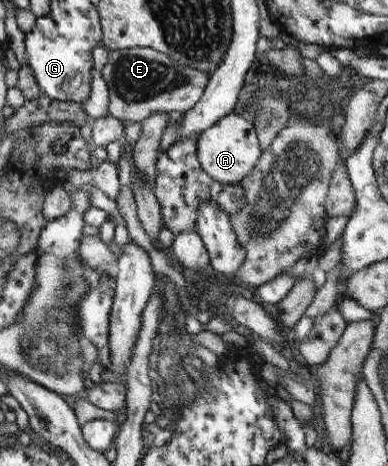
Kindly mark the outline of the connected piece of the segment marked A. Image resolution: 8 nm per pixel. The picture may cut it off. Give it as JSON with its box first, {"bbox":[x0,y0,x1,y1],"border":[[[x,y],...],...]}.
{"bbox":[197,114,261,185],"border":[[[229,114],[198,137],[197,157],[201,169],[217,183],[235,185],[253,170],[261,156],[261,147],[252,120],[245,115]]]}

